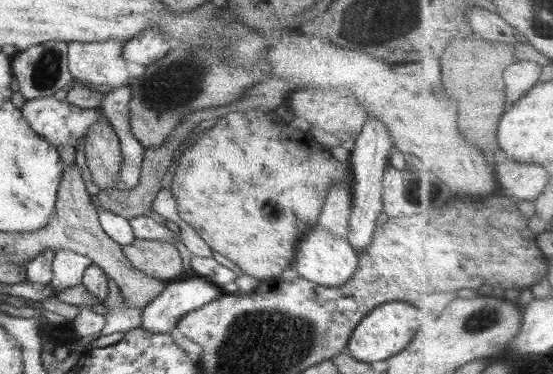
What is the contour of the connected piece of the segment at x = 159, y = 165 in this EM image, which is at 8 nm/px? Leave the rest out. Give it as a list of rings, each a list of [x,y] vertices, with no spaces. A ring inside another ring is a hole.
[[[167,137],[156,149],[150,147],[144,148],[139,184],[131,189],[125,189],[123,191],[119,191],[114,187],[101,190],[95,197],[95,203],[93,202],[95,209],[103,208],[125,219],[149,215],[152,201],[155,199],[157,192],[162,189],[162,179],[165,177],[165,173],[168,171],[171,164],[172,156],[175,153],[175,151],[171,151],[171,147],[175,147],[175,145],[171,145],[171,143],[173,143],[173,141],[169,141],[169,137]]]

